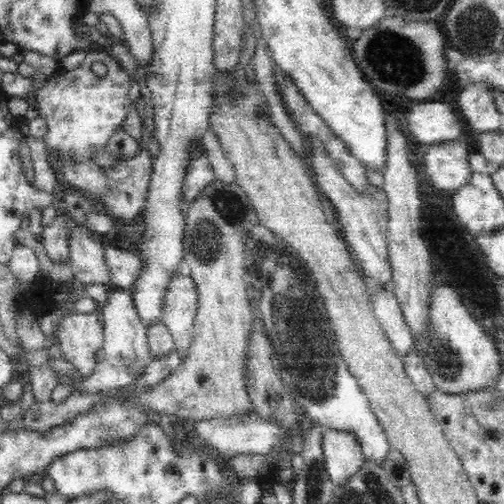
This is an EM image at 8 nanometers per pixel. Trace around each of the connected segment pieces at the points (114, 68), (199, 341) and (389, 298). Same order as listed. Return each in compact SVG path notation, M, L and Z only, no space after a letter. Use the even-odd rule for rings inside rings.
M96 46L86 50L81 64L70 70L62 70L59 65L55 73L46 76L44 84L36 86L31 76L22 76L15 72L3 74L2 85L12 97L18 97L26 103L26 108L34 110L46 124L43 136L48 164L54 170L57 183L64 184L63 194L84 195L75 184L65 180L66 169L77 169L78 165L94 163L94 152L102 146L107 147L113 134L120 128L122 121L132 112L130 92L130 73L103 49ZM100 62L106 66L106 72L98 76L92 70L92 64Z
M215 177L200 188L198 196L188 208L184 232L185 273L192 280L194 291L197 293L193 346L185 365L179 367L177 372L170 375L160 386L146 392L141 398L173 419L180 417L196 420L212 418L212 416L234 415L238 413L238 410L240 413L250 412L238 366L242 360L244 334L253 321L244 283L243 252L245 250L245 229L248 224L257 221L256 213L252 208L249 196L238 183Z
M376 292L377 299L373 298L376 317L378 317L378 321L385 330L392 349L394 349L394 354L402 361L403 368L403 364L406 364L406 358L412 354L414 346L412 335L408 331L408 327L406 327L394 292Z

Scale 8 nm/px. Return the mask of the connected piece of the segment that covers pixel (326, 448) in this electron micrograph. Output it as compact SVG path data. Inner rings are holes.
M324 430L320 438L326 474L334 488L342 488L358 472L365 456L348 433Z

